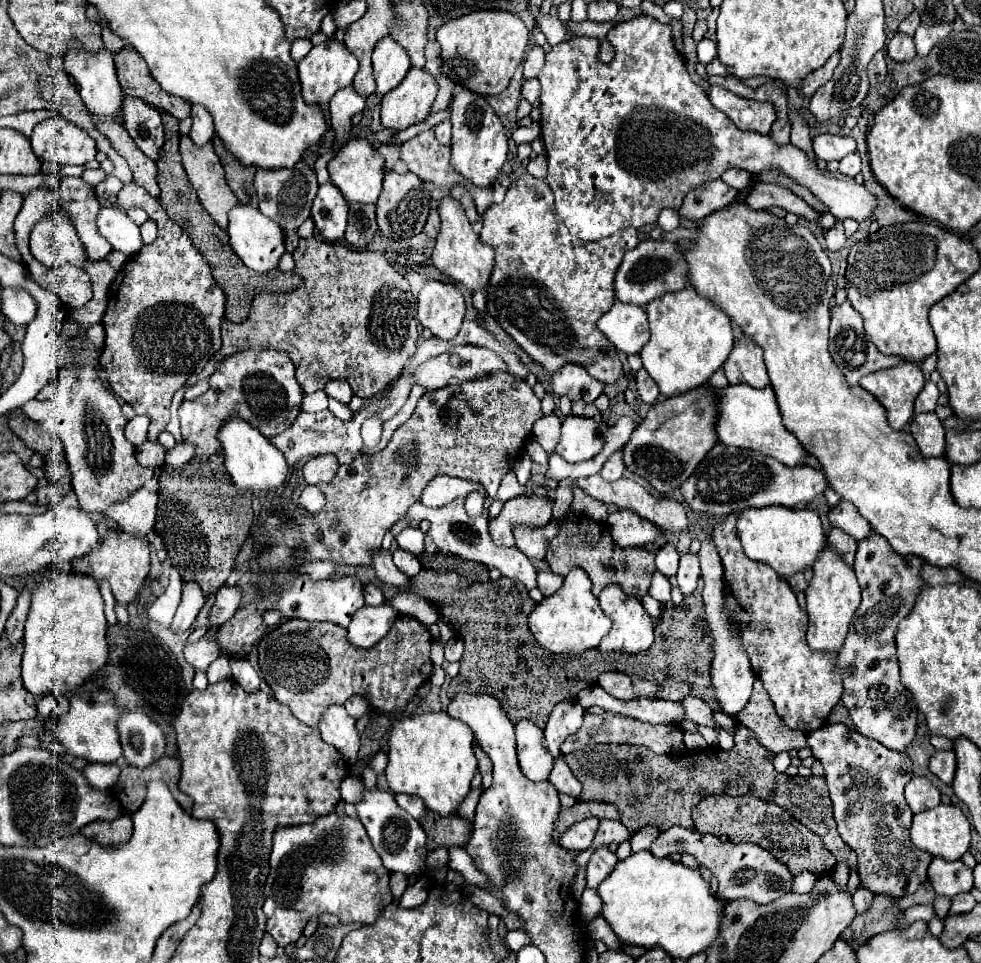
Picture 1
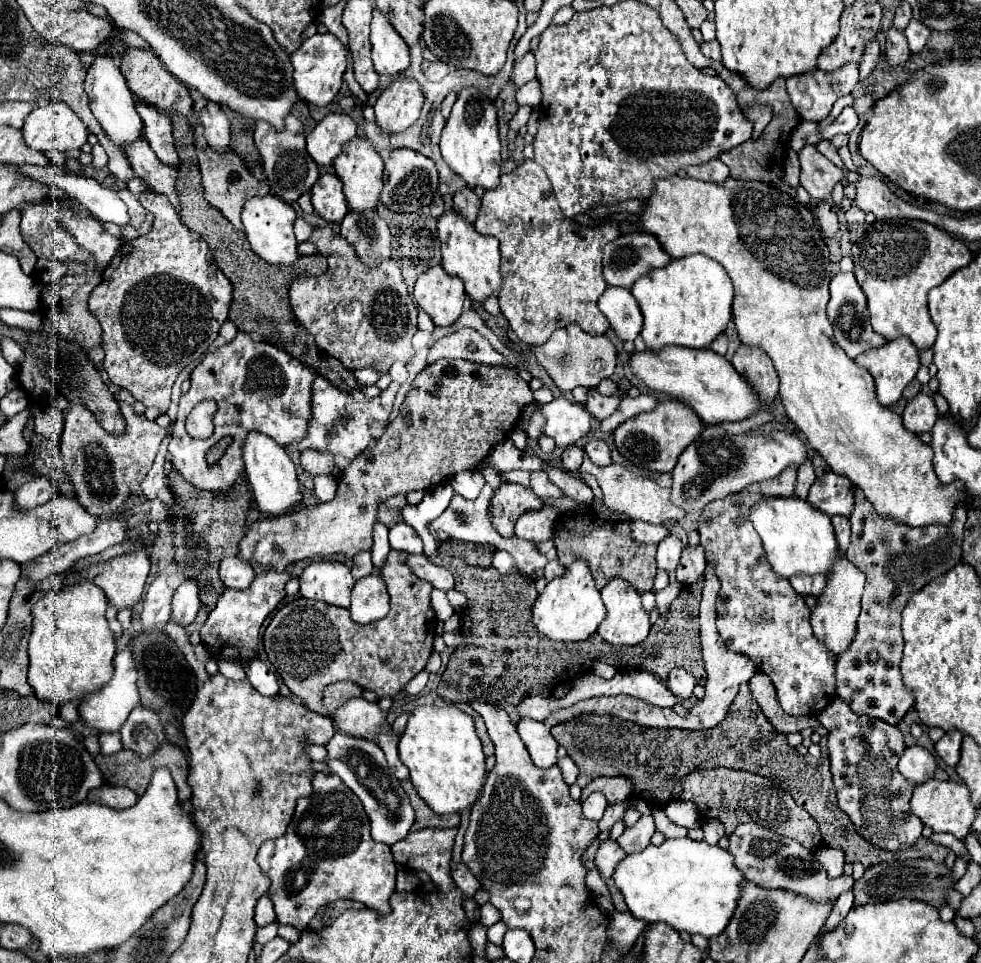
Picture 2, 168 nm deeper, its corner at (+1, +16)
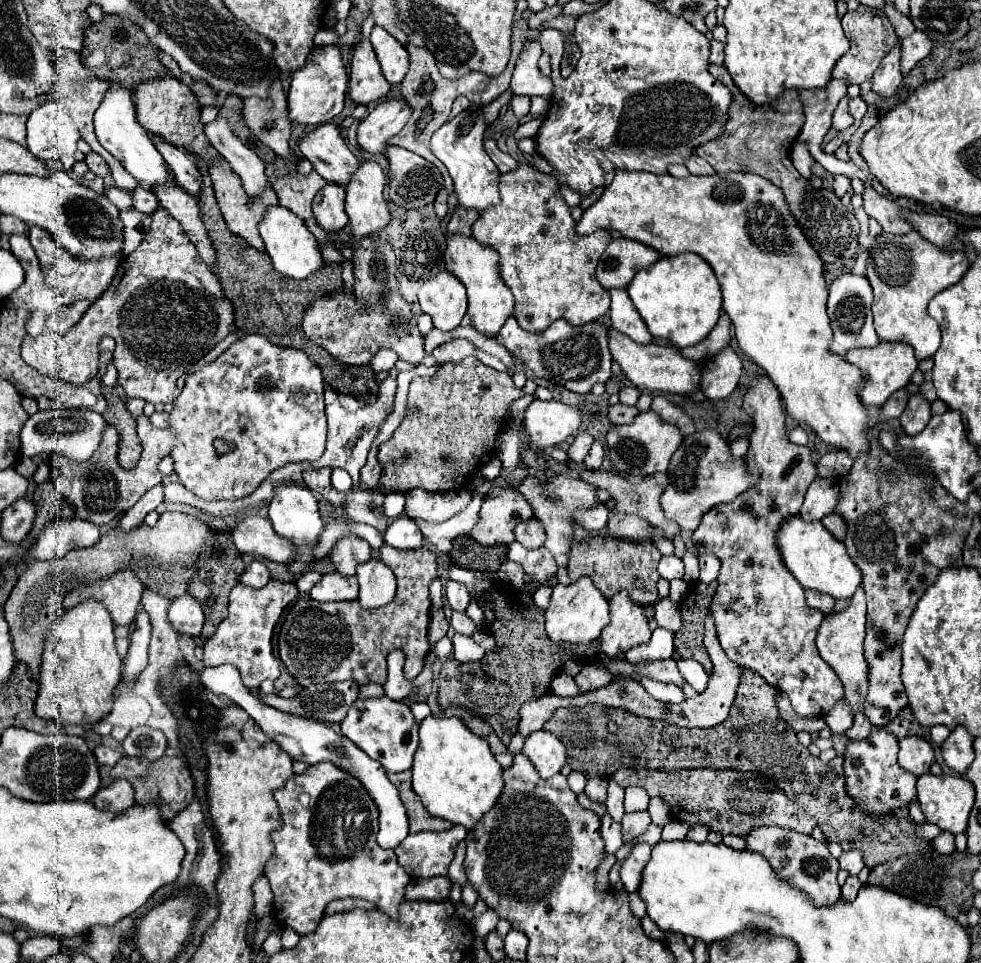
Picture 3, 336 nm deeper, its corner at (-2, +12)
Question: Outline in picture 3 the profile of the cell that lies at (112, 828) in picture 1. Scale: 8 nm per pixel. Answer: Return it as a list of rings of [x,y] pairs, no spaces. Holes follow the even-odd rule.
[[[115,780],[107,788],[101,788],[93,796],[93,804],[99,810],[111,810],[111,812],[123,812],[135,804],[133,800],[133,788],[125,780]]]

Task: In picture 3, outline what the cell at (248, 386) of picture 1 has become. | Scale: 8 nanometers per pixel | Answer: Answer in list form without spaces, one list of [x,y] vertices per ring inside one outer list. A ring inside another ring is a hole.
[[[251,334],[231,344],[217,360],[205,364],[201,370],[185,380],[183,392],[175,398],[171,424],[179,436],[171,458],[179,480],[199,498],[205,500],[231,500],[249,496],[275,468],[289,462],[317,460],[325,450],[327,422],[323,404],[323,378],[303,350],[281,348],[265,340],[265,336]],[[223,438],[235,444],[231,454],[217,456],[213,440]]]

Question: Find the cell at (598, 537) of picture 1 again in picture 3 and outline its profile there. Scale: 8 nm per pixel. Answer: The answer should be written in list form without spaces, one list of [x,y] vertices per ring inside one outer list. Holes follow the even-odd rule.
[[[595,536],[595,538],[573,542],[573,546],[569,550],[567,570],[569,570],[571,582],[579,580],[581,576],[589,576],[605,598],[615,596],[619,590],[627,590],[633,602],[647,606],[647,604],[655,604],[655,600],[659,600],[659,594],[657,594],[659,558],[661,558],[661,554],[653,544],[631,544],[631,542],[627,544],[627,542],[619,542],[611,536]]]

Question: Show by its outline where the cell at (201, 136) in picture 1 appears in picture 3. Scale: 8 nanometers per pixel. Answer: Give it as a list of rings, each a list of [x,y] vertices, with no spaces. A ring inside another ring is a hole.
[[[215,118],[205,126],[205,134],[215,150],[229,162],[233,172],[241,178],[243,188],[249,196],[259,196],[267,184],[265,166],[261,158],[245,146],[229,128],[225,118]]]

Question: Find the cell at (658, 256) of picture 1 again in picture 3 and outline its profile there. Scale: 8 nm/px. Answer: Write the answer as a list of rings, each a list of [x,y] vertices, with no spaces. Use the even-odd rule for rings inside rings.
[[[617,238],[613,240],[597,266],[597,280],[603,288],[627,288],[633,280],[633,276],[639,272],[639,268],[647,268],[649,264],[655,264],[659,260],[659,254],[629,238]]]

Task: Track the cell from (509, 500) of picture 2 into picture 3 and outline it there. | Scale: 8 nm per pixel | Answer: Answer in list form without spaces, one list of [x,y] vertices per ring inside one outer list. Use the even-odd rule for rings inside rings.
[[[493,488],[483,500],[473,538],[483,546],[509,544],[515,540],[513,528],[529,518],[533,518],[533,508],[515,488]]]

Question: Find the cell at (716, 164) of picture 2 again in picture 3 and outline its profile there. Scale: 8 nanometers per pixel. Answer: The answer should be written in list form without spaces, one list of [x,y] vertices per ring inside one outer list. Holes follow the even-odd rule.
[[[695,154],[685,162],[685,166],[687,166],[689,172],[695,174],[695,176],[709,176],[709,174],[715,174],[713,166],[707,164],[703,158],[699,158],[699,156],[695,156]]]

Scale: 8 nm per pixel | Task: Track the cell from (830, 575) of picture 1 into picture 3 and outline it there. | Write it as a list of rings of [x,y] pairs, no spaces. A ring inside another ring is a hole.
[[[857,588],[857,594],[851,596],[851,604],[843,612],[827,614],[817,634],[819,654],[841,678],[845,688],[845,700],[849,702],[853,712],[861,712],[867,688],[867,662],[863,656],[863,638],[865,638],[865,592],[863,588]]]

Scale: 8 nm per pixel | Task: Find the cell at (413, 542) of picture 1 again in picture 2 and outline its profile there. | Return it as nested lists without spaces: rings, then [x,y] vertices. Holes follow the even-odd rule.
[[[450,482],[438,484],[438,486],[430,488],[430,490],[426,490],[426,494],[424,494],[420,504],[416,504],[416,506],[406,504],[400,510],[404,522],[414,526],[414,530],[420,534],[420,538],[424,542],[424,554],[426,556],[438,556],[438,542],[432,538],[432,534],[428,530],[428,524],[436,516],[440,516],[442,510],[446,510],[446,506],[450,504],[452,496],[454,496],[454,490],[452,490]]]

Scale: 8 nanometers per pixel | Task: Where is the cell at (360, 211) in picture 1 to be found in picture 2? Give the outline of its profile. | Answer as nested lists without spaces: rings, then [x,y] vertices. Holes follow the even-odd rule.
[[[348,212],[340,224],[340,236],[352,244],[366,266],[378,266],[390,258],[390,230],[376,212]]]

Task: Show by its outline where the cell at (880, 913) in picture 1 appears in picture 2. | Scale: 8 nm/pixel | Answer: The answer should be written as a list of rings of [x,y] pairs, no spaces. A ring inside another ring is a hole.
[[[910,858],[908,868],[902,860],[880,862],[876,866],[866,868],[864,876],[854,882],[854,906],[868,904],[868,902],[910,898],[910,900],[922,900],[934,908],[940,908],[942,904],[946,904],[946,892],[952,888],[954,888],[954,882],[950,880],[950,868],[944,862],[934,862],[926,858]]]

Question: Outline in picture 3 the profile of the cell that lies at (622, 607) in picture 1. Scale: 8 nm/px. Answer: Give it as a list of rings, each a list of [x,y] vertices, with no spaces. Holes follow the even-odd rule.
[[[627,592],[615,594],[611,600],[611,624],[601,632],[601,652],[617,656],[637,644],[647,644],[651,630],[643,608],[629,598]]]

